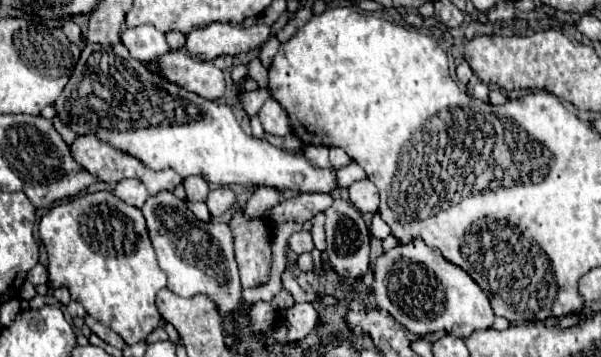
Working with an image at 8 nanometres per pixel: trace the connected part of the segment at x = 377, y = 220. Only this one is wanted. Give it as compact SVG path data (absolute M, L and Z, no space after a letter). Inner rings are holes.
M375 213L375 217L373 217L373 223L371 223L371 235L377 237L377 239L381 239L381 241L383 241L385 237L391 235L389 225L379 217L379 213Z

